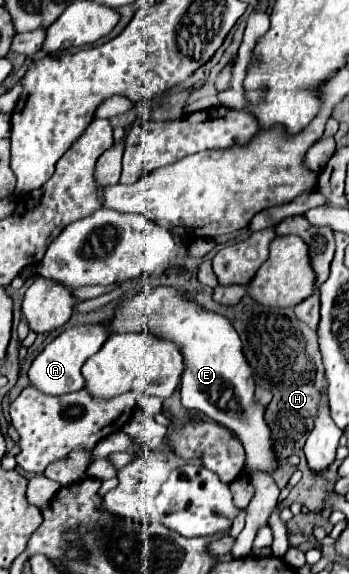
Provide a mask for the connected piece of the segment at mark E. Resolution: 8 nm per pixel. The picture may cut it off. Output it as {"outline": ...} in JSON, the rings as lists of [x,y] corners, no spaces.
{"outline":[[[159,286],[155,290],[151,290],[149,294],[137,294],[133,298],[129,298],[125,304],[121,304],[117,308],[115,318],[111,320],[111,332],[133,332],[133,330],[151,330],[161,338],[167,340],[175,340],[177,346],[181,348],[183,356],[185,356],[185,372],[181,376],[181,400],[183,406],[189,410],[197,410],[205,416],[209,416],[211,420],[219,422],[221,426],[229,428],[235,438],[239,438],[239,442],[243,444],[245,450],[245,468],[249,472],[267,472],[273,474],[275,472],[275,464],[277,464],[277,456],[273,450],[273,440],[271,440],[271,430],[265,422],[265,406],[255,402],[255,378],[253,378],[253,370],[243,354],[243,344],[239,340],[239,334],[235,332],[235,328],[231,326],[231,322],[227,322],[225,316],[213,314],[203,310],[201,306],[197,306],[191,300],[183,300],[183,294],[177,292],[175,288],[165,288]]]}

